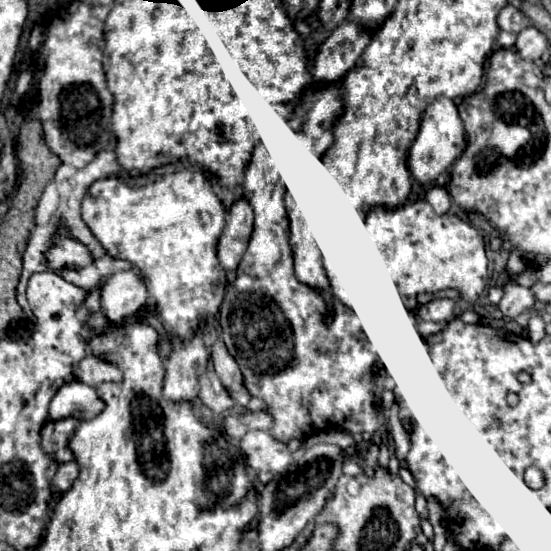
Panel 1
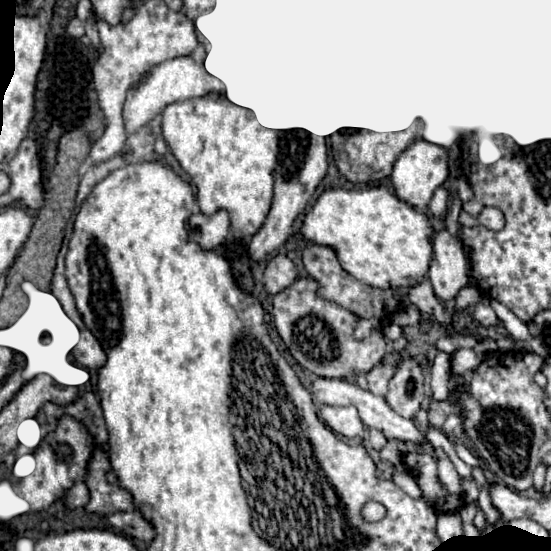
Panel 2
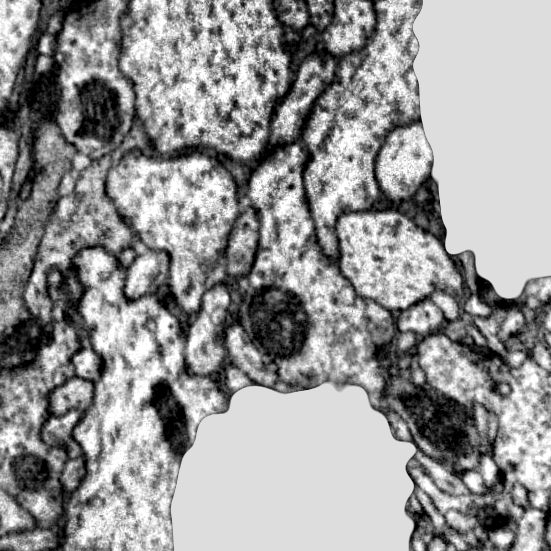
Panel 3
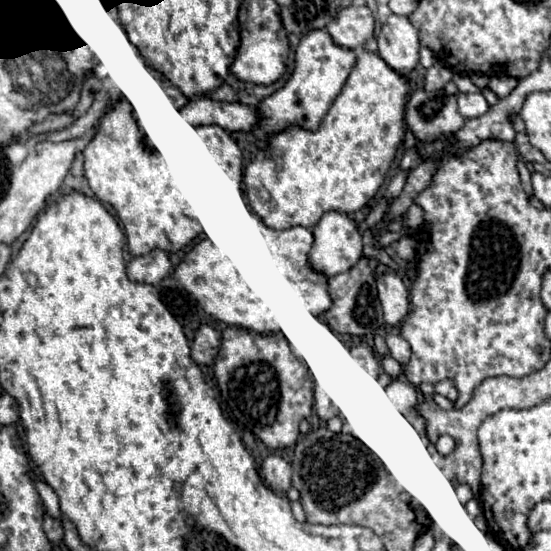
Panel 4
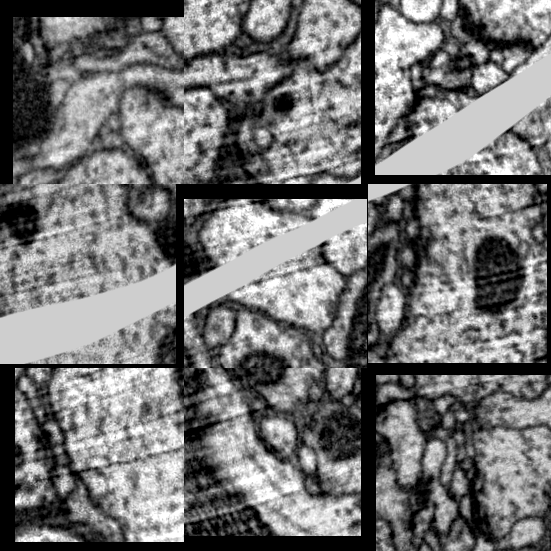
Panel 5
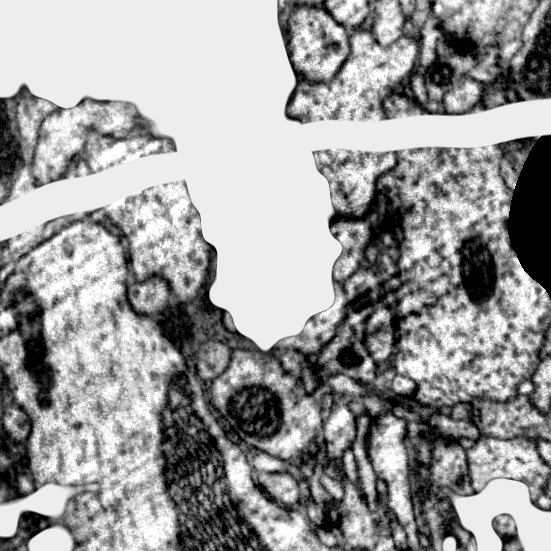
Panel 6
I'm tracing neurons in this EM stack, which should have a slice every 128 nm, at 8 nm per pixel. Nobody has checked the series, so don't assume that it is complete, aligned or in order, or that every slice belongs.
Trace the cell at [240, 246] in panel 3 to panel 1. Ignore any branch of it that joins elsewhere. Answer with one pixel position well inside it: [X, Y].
[237, 230]

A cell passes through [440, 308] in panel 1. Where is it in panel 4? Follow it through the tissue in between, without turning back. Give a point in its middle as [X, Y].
[393, 292]

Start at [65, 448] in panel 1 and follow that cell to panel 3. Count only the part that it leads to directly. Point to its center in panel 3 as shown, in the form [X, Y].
[58, 431]

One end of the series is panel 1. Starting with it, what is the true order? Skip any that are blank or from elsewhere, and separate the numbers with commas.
1, 3, 2, 6, 5, 4

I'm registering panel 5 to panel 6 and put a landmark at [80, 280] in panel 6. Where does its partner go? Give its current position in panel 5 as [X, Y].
[76, 203]

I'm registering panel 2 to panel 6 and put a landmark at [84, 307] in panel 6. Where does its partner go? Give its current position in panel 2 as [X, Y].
[154, 234]

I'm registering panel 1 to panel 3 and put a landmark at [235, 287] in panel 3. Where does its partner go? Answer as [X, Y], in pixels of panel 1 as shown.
[224, 295]

